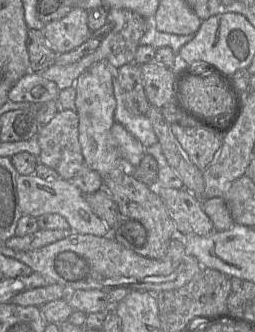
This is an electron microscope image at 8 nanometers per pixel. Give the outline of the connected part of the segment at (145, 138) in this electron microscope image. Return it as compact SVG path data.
M113 71L113 91L116 100L115 122L124 126L145 148L157 143L158 139L149 118L127 110L115 71Z

